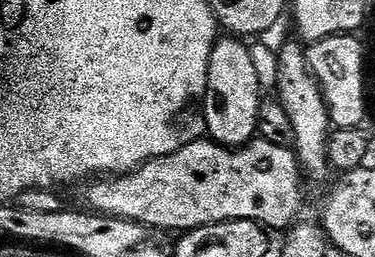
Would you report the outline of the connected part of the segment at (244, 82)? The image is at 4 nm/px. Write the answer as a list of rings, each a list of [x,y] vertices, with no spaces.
[[[224,35],[217,40],[210,55],[208,68],[208,94],[203,98],[204,125],[208,128],[207,136],[219,145],[239,147],[247,145],[257,136],[259,127],[259,109],[262,100],[260,93],[260,69],[252,58],[252,53],[247,49],[245,42],[235,35]]]

